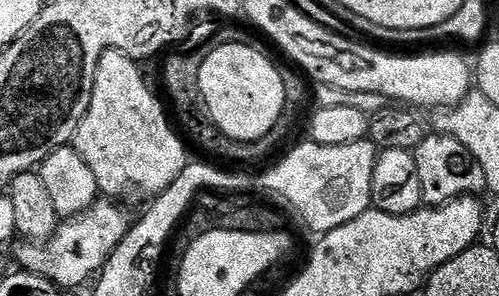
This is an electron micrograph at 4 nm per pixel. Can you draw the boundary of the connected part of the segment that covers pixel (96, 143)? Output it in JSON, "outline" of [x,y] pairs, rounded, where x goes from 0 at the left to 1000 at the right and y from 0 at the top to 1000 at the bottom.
{"outline":[[[230,166],[210,172],[196,206],[180,368],[152,439],[152,514],[180,557],[180,584],[188,584],[208,666],[317,662],[381,547],[369,514],[371,473],[349,439],[331,351],[305,324],[287,247],[273,226],[275,203],[259,186]]]}

